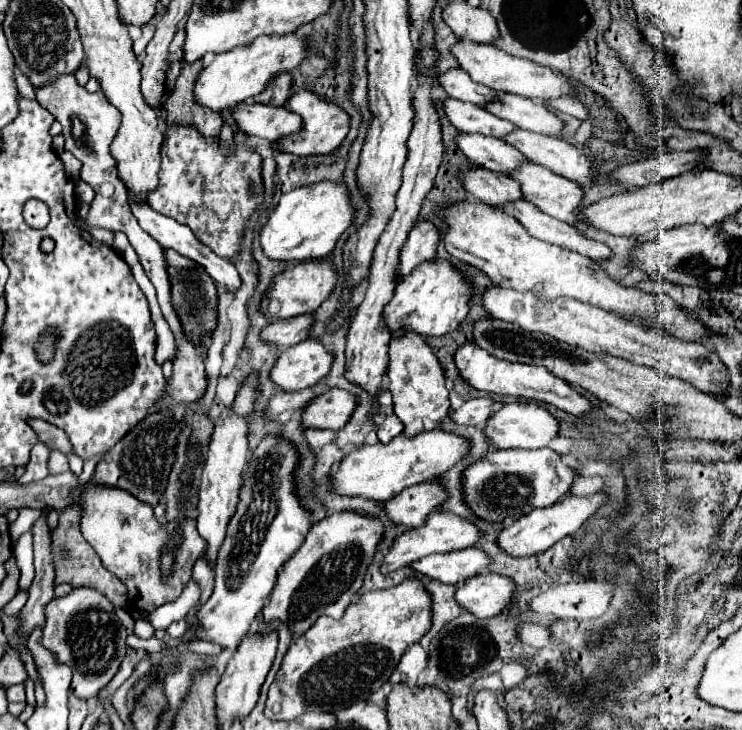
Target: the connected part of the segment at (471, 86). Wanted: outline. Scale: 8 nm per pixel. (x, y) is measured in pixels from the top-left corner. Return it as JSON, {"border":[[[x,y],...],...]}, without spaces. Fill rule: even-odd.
{"border":[[[450,69],[446,73],[440,73],[438,75],[438,83],[444,87],[444,91],[450,97],[460,99],[460,101],[468,101],[468,103],[474,103],[474,105],[480,105],[480,107],[484,107],[496,95],[486,85],[474,83],[466,75],[466,71],[462,71],[462,69]]]}

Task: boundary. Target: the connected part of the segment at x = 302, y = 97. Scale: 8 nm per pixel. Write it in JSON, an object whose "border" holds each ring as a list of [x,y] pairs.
{"border":[[[298,91],[298,93],[290,95],[290,99],[286,101],[286,107],[302,117],[302,129],[298,133],[294,133],[294,137],[282,137],[282,141],[274,143],[280,153],[292,153],[298,157],[326,155],[326,153],[332,153],[334,149],[338,149],[340,143],[344,141],[344,137],[348,133],[350,117],[338,105],[326,103],[324,99],[320,99],[318,95],[314,95],[310,91]]]}

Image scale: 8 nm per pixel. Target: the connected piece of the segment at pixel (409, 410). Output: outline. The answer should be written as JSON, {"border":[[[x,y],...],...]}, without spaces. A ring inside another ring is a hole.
{"border":[[[408,333],[406,337],[390,341],[390,365],[388,365],[388,379],[390,379],[390,393],[392,393],[392,407],[396,417],[404,423],[404,435],[414,437],[424,431],[430,423],[440,423],[450,413],[450,399],[444,387],[444,373],[438,363],[438,357],[430,351],[426,341],[420,335]]]}

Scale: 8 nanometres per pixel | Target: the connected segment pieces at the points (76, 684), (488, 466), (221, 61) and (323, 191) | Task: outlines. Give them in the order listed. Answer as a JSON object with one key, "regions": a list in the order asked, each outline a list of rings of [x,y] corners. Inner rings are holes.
{"regions":[[[[80,587],[46,605],[40,643],[54,651],[58,661],[74,671],[70,693],[90,699],[96,697],[116,675],[126,655],[126,627],[120,623],[112,603],[102,593],[90,587]]],[[[496,449],[462,471],[462,497],[478,519],[498,523],[506,517],[526,515],[538,507],[554,505],[568,495],[574,479],[576,473],[552,449]]],[[[296,33],[256,37],[250,45],[230,49],[230,51],[218,55],[200,73],[200,77],[196,79],[196,85],[194,85],[194,101],[212,111],[228,109],[234,103],[240,103],[240,101],[246,101],[246,99],[258,95],[272,77],[276,77],[282,71],[290,71],[290,69],[298,67],[304,59],[306,59],[306,39],[298,37]]],[[[314,183],[298,187],[280,197],[280,203],[260,229],[260,247],[270,261],[304,263],[324,259],[332,253],[340,235],[350,227],[354,211],[350,207],[348,189],[344,183]]]]}

